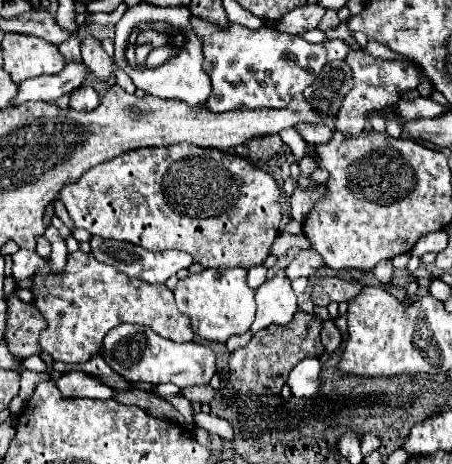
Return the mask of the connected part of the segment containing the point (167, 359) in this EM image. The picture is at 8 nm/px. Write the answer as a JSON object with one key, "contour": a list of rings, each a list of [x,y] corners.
{"contour":[[[121,324],[113,328],[103,340],[103,360],[129,382],[153,382],[177,384],[181,390],[187,386],[207,386],[215,374],[215,354],[209,346],[197,342],[175,344],[157,336],[147,326]]]}

